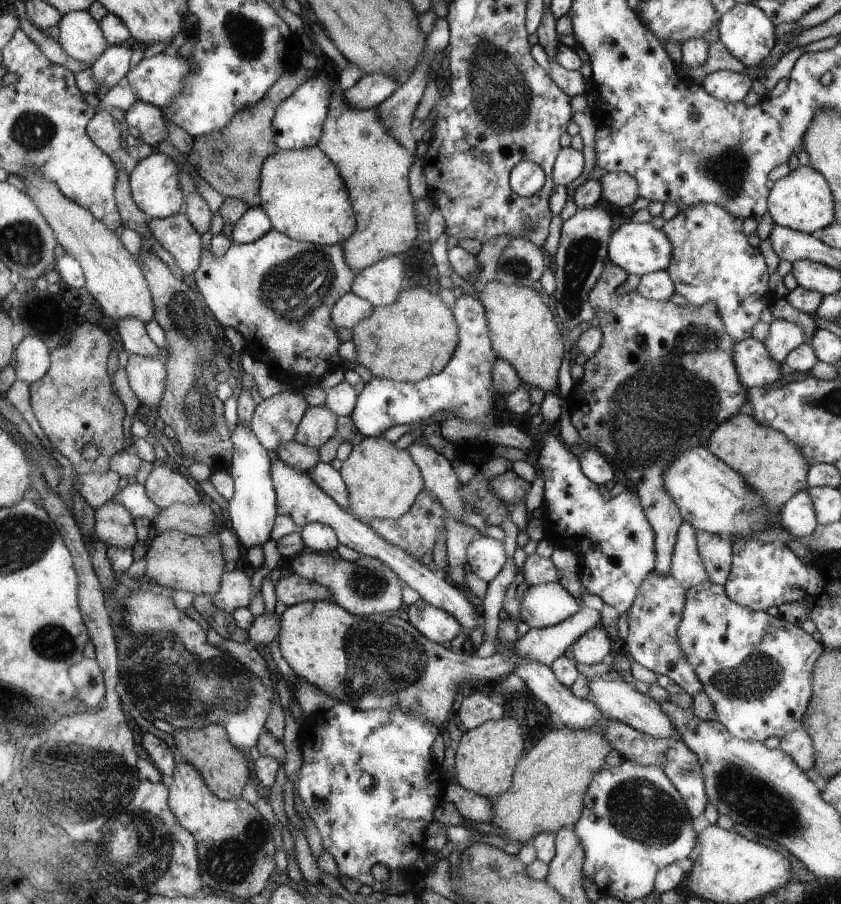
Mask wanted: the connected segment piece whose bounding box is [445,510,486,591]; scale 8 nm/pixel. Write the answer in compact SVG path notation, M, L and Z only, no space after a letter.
M446 510L447 537L445 538L448 548L448 565L446 578L456 587L467 591L467 582L463 571L466 561L466 548L473 539L486 537L484 532L469 525L456 521Z

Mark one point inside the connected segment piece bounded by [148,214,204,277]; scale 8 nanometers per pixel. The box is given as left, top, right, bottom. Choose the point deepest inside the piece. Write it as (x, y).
(176, 234)

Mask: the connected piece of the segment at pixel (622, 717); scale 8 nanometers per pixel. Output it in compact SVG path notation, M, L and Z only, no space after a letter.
M606 676L605 680L590 682L589 692L589 700L592 700L599 707L604 716L627 723L628 726L635 727L642 734L652 735L652 738L672 738L676 742L682 741L683 735L680 734L679 728L672 722L660 703L648 694L640 693L633 684L624 682L620 677Z

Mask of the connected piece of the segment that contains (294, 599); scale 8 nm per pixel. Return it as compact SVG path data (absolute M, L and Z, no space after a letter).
M292 573L288 576L281 576L274 586L276 589L274 594L278 604L290 607L304 602L332 601L332 596L327 587Z

